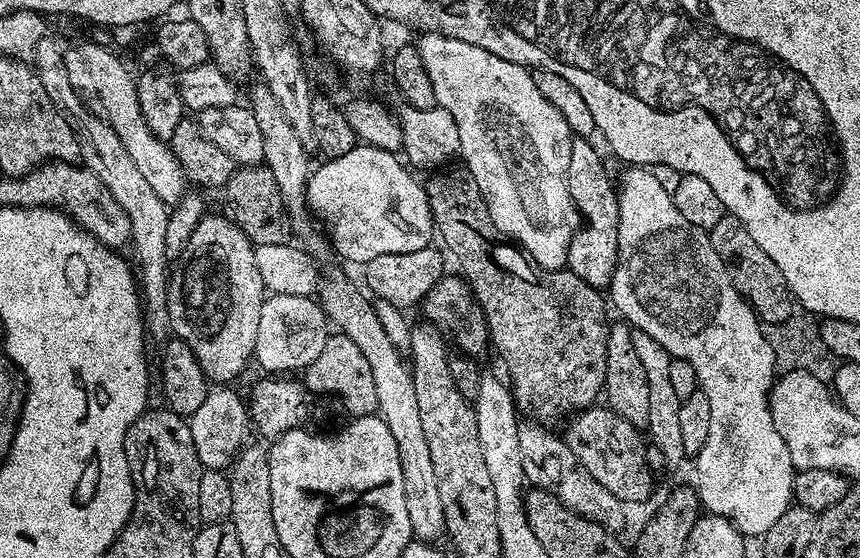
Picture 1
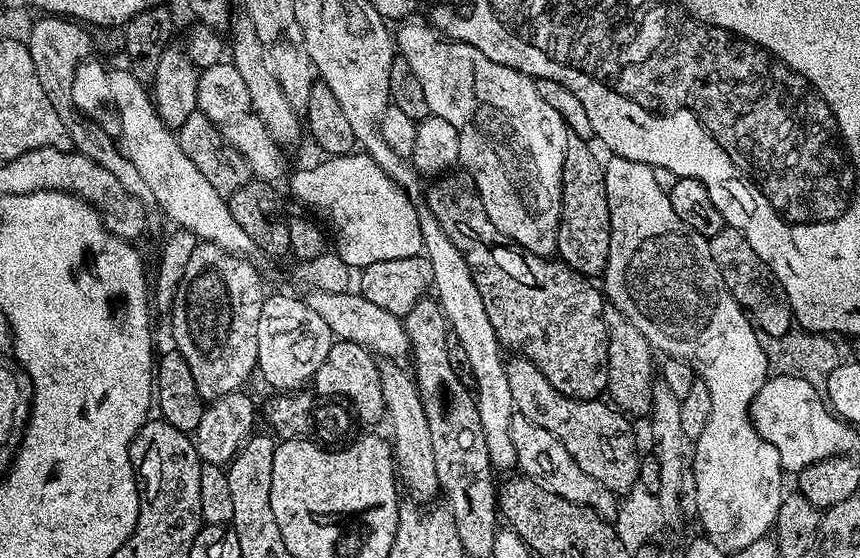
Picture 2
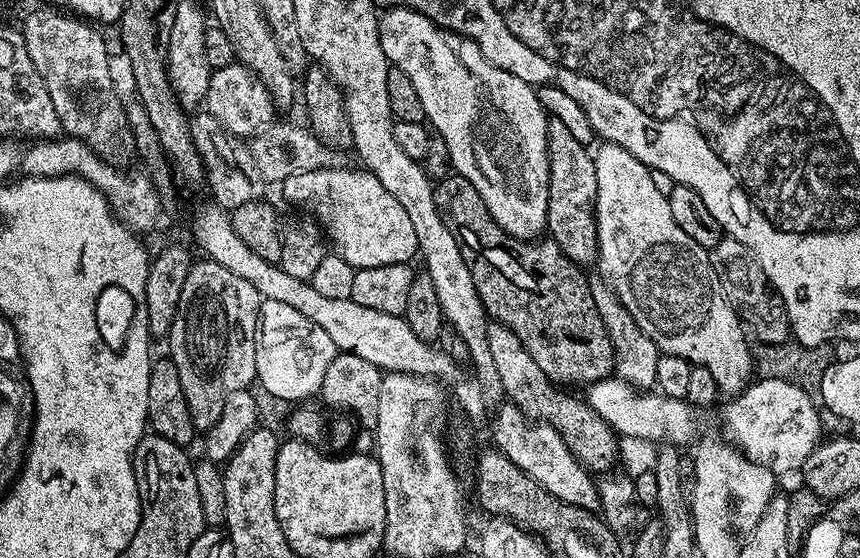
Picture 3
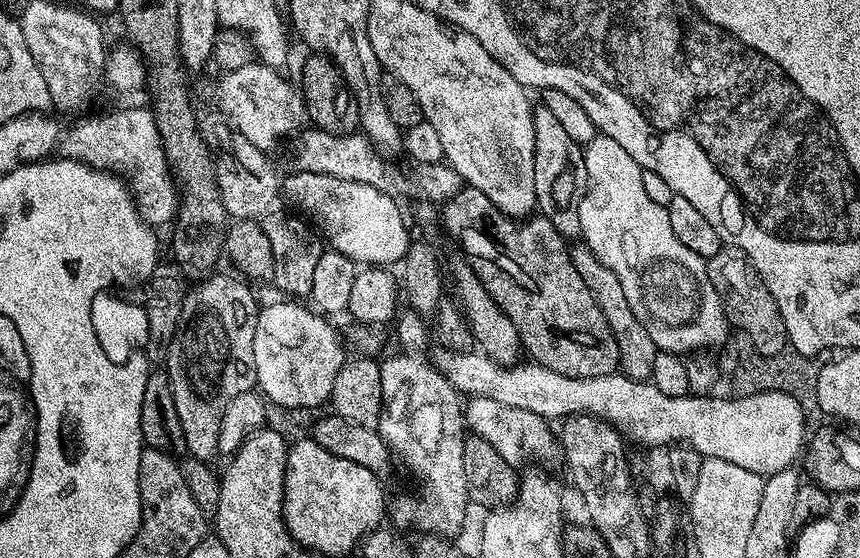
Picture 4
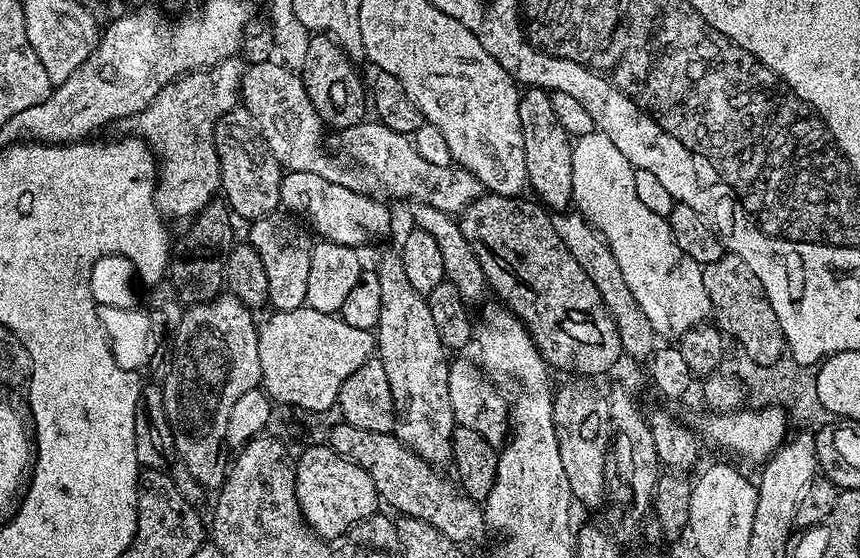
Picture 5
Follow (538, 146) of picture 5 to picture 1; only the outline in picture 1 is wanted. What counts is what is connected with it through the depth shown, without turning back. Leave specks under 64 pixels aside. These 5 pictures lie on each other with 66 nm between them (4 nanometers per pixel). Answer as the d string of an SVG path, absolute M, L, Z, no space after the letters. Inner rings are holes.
M588 138L573 139L570 146L570 166L566 170L568 189L582 221L568 246L568 271L578 274L582 282L601 290L612 283L618 258L618 195L617 185L608 177L608 168L598 149Z

